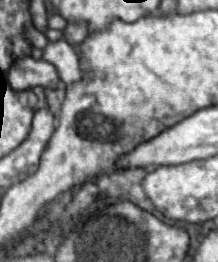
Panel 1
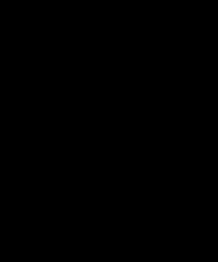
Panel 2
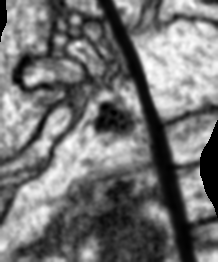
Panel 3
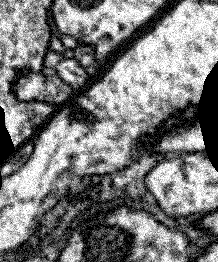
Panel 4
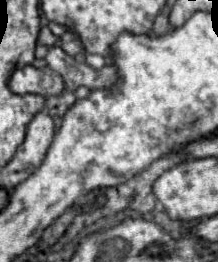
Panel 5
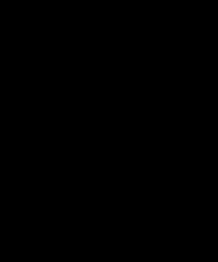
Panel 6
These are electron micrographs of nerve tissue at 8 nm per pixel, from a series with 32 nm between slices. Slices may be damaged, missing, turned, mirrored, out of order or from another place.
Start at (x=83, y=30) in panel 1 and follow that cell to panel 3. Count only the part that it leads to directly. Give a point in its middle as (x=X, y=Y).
(x=93, y=32)

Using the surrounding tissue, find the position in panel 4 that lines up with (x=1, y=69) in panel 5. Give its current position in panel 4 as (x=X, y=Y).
(x=7, y=76)

